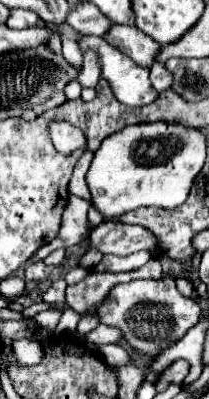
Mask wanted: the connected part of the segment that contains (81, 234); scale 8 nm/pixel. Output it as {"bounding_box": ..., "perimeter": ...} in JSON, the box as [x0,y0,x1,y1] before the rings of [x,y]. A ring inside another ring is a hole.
{"bounding_box":[23,195,91,269],"perimeter":[[[75,195],[69,197],[69,203],[65,207],[65,213],[63,213],[63,219],[61,219],[61,231],[57,233],[57,237],[41,247],[25,265],[23,269],[29,267],[29,263],[37,263],[41,259],[45,259],[49,253],[53,253],[55,249],[67,249],[67,247],[73,247],[73,245],[79,245],[83,243],[89,233],[91,233],[91,225],[89,225],[89,219],[87,219],[87,209],[89,209],[89,201],[85,199],[79,199]]]}

